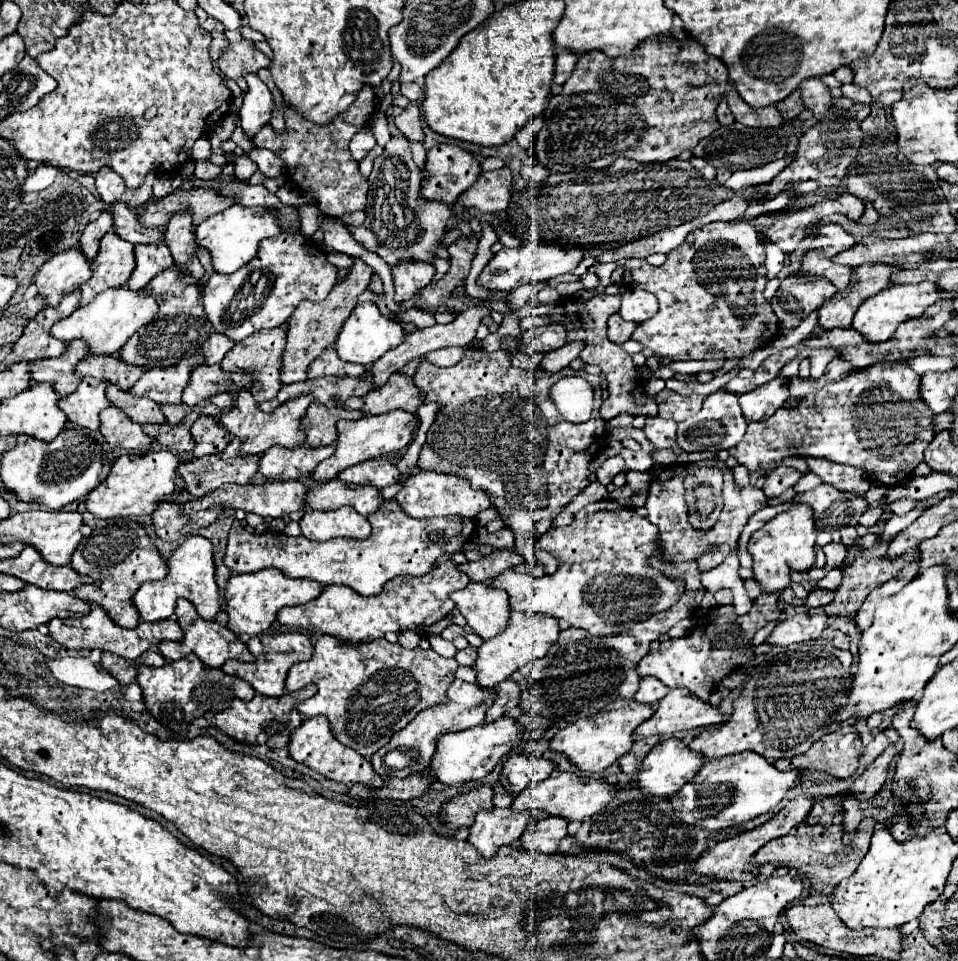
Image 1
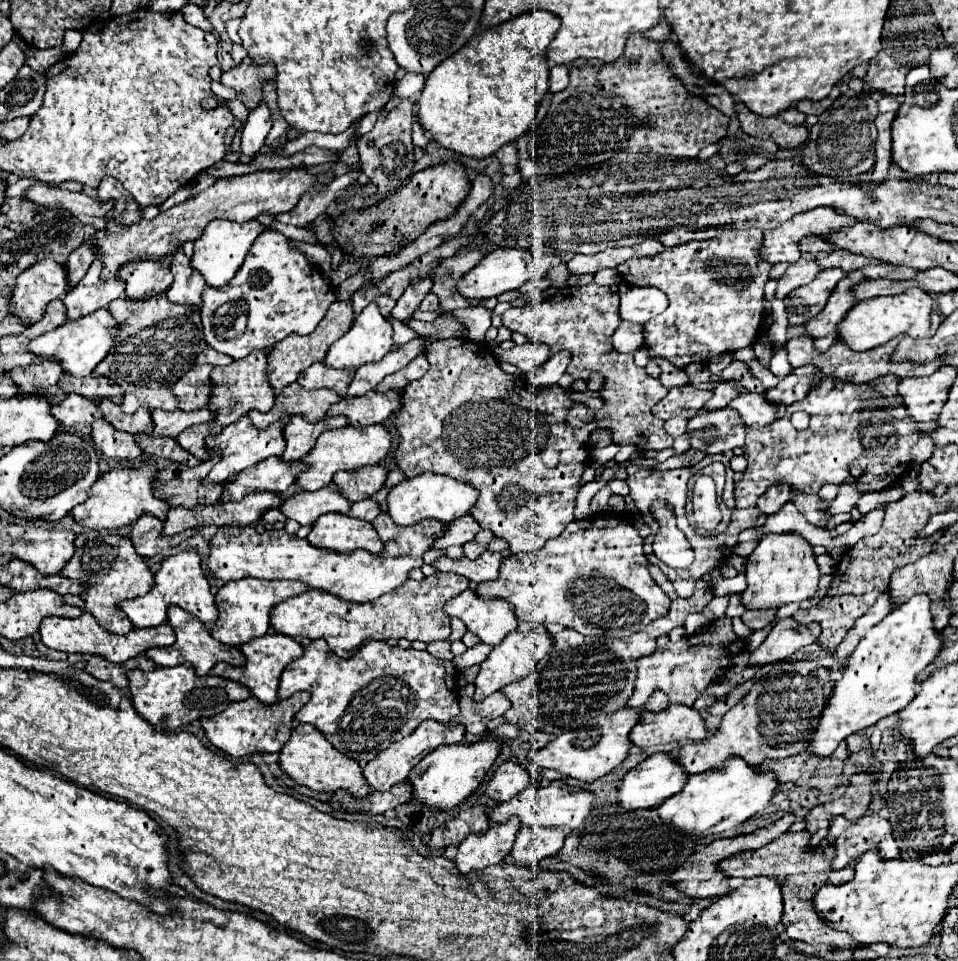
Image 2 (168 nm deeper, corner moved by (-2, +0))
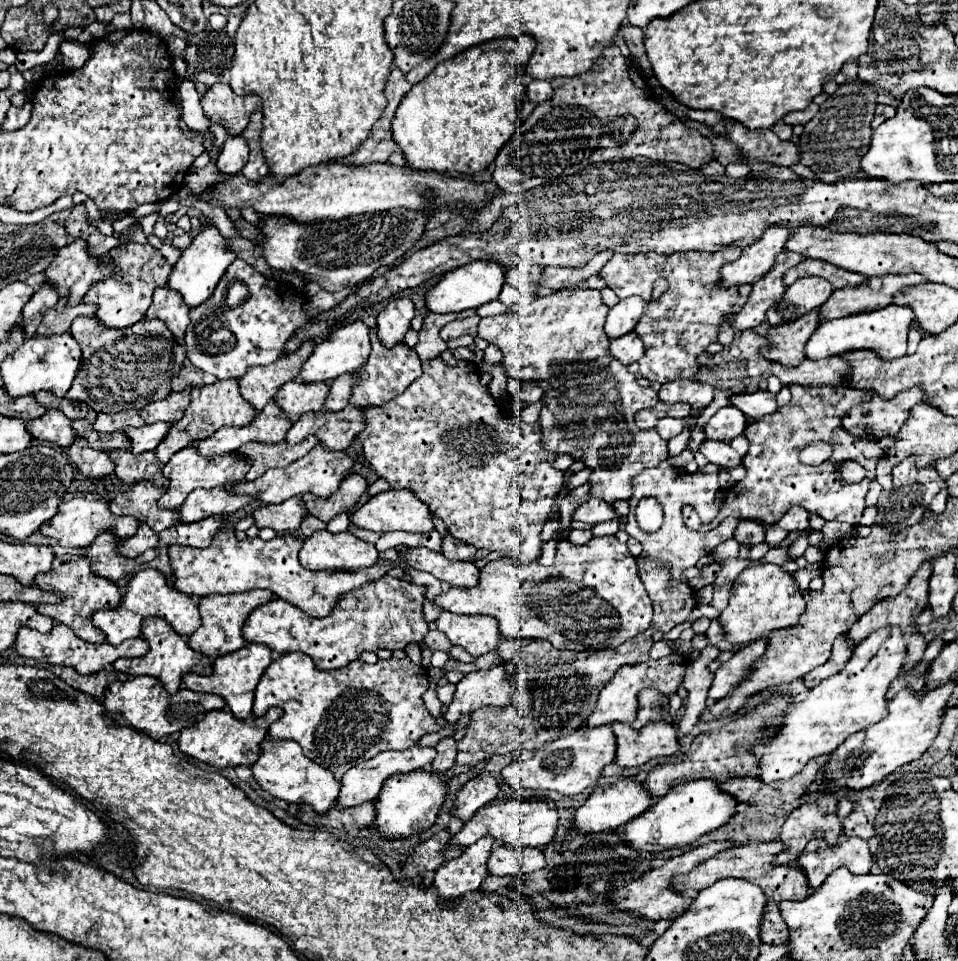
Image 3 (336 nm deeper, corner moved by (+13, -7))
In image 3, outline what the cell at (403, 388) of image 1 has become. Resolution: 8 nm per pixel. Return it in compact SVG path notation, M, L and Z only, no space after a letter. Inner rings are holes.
M348 406L340 412L308 412L286 434L288 444L296 444L314 434L332 450L346 450L354 436L364 430L364 408Z

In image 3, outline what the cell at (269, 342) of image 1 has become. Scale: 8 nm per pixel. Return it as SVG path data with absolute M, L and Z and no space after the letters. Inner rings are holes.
M218 380L216 384L208 384L204 388L192 388L192 402L186 408L184 418L172 424L168 436L154 450L156 458L162 464L166 464L172 454L190 446L192 442L212 436L222 426L248 426L254 420L254 416L256 416L256 410L238 392L238 380Z

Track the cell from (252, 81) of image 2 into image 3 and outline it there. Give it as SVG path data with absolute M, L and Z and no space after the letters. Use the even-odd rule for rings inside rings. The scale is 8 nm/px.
M214 84L202 96L202 108L212 122L222 124L230 136L242 134L254 110L260 110L262 100L256 94L236 96L228 84Z

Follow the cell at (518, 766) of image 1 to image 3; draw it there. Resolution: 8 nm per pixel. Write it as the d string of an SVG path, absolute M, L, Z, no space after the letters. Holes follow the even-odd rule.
M484 772L478 774L456 794L454 816L468 822L478 812L480 806L486 806L488 802L498 798L498 792L500 792L498 782L490 774Z

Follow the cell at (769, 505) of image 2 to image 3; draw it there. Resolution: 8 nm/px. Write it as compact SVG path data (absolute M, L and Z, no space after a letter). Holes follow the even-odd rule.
M740 520L738 528L734 532L734 540L740 544L760 544L764 542L764 534L768 528L764 528L764 524L756 524L756 520Z

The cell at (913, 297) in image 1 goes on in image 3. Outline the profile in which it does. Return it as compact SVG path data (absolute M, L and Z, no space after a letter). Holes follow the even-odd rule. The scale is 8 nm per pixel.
M890 304L872 312L860 312L856 316L828 320L828 322L822 322L816 328L816 332L810 336L804 354L806 358L812 358L812 360L824 360L828 356L842 356L844 352L868 348L868 350L876 350L878 356L886 360L900 358L906 354L906 348L908 348L908 328L912 320L914 320L912 308L898 306L898 304Z

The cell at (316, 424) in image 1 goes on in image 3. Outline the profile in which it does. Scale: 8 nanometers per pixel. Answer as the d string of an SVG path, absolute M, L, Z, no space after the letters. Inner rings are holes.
M308 436L306 440L290 446L286 442L280 444L244 444L244 448L240 448L238 452L248 456L252 460L252 468L246 474L246 480L256 480L260 478L268 468L274 466L288 466L292 460L308 454L308 450L312 450L312 446L318 444L316 436Z

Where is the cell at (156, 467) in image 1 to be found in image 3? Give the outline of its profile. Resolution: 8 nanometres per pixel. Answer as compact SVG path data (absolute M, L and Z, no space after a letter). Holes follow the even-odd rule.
M76 492L76 494L68 494L60 500L58 506L58 514L48 520L44 526L40 526L40 532L44 536L52 536L56 538L62 546L82 546L86 548L88 544L92 544L92 540L96 536L100 536L100 532L112 530L116 536L120 538L130 538L136 534L140 522L134 516L112 516L112 512L108 512L108 500L102 498L100 494L90 494L90 492Z

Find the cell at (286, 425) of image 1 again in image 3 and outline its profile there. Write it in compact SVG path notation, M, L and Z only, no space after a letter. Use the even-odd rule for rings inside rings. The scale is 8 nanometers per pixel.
M196 444L182 448L180 452L176 452L170 462L164 466L164 476L170 478L170 486L168 492L160 498L160 508L178 508L180 504L184 504L186 496L196 490L196 488L216 488L216 486L228 486L232 482L244 480L246 472L248 472L248 460L244 460L244 456L240 456L238 452L226 454L226 456L214 456L214 460L208 460L204 456L200 456L200 452L196 452Z

